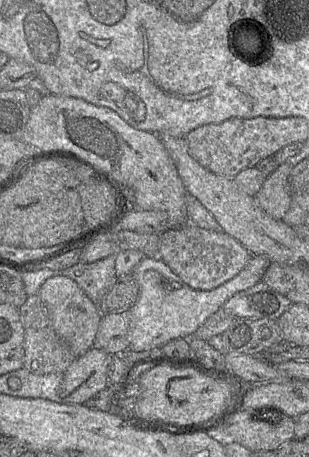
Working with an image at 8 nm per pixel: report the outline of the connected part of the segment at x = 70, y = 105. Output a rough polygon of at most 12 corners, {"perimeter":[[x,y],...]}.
{"perimeter":[[43,95],[22,141],[85,162],[121,211],[189,222],[160,137],[80,98]]}

